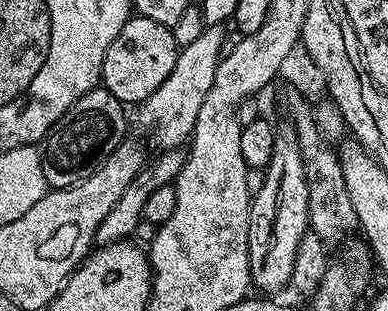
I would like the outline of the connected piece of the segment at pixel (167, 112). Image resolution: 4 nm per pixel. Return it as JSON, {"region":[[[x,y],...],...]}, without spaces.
{"region":[[[223,25],[205,26],[202,36],[198,36],[194,44],[186,44],[177,53],[174,72],[162,80],[160,87],[147,100],[139,103],[140,126],[148,130],[160,150],[175,150],[191,139],[202,100],[206,100],[206,92],[210,92],[210,84],[214,84],[214,72],[220,63],[219,49],[225,33]]]}

